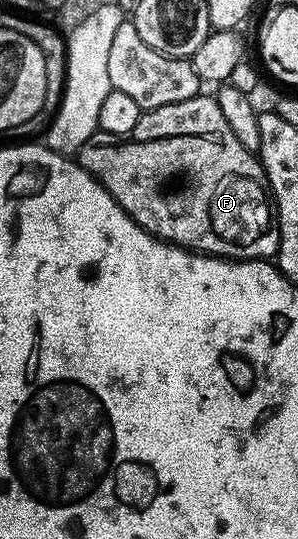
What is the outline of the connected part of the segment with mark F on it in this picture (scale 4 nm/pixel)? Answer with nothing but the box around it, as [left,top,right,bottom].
[78,94,280,260]

